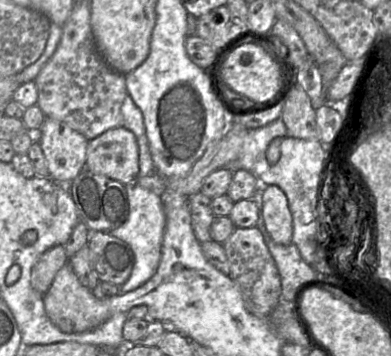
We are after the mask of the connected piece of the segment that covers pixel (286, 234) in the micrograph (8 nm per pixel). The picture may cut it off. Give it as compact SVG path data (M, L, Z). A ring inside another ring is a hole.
M276 185L261 186L258 191L259 217L271 239L280 245L292 243L293 220L285 193Z

